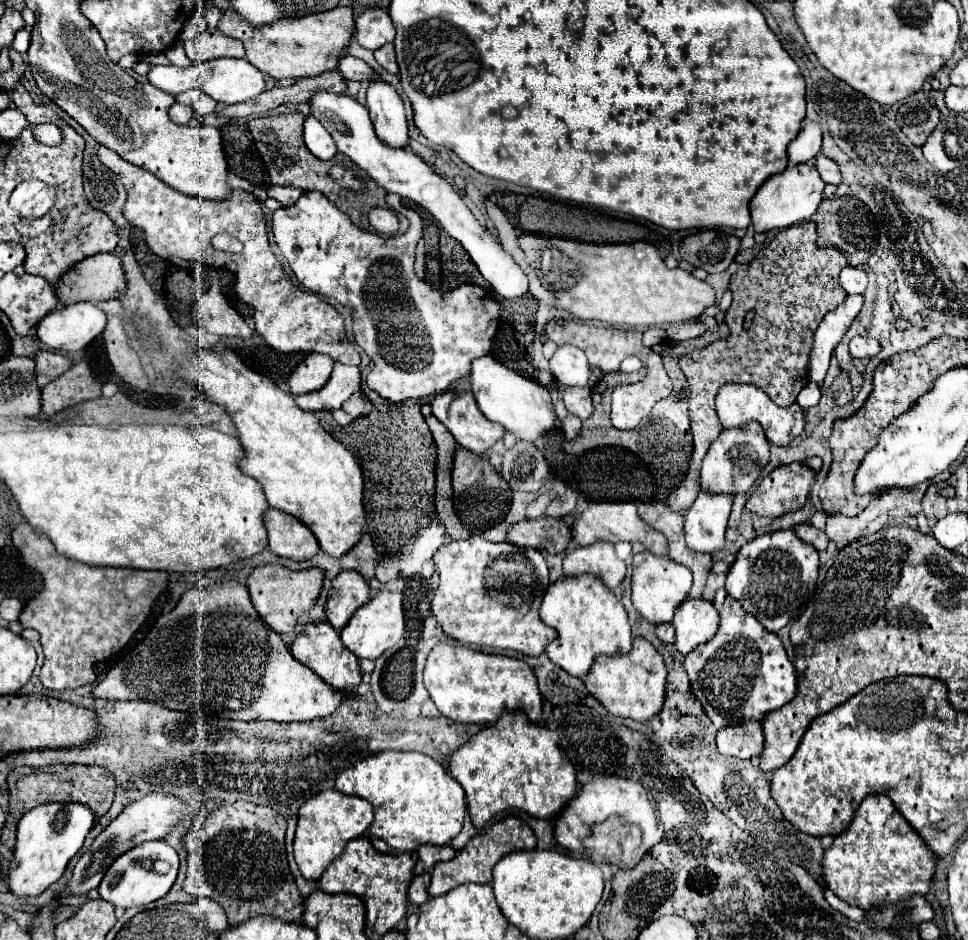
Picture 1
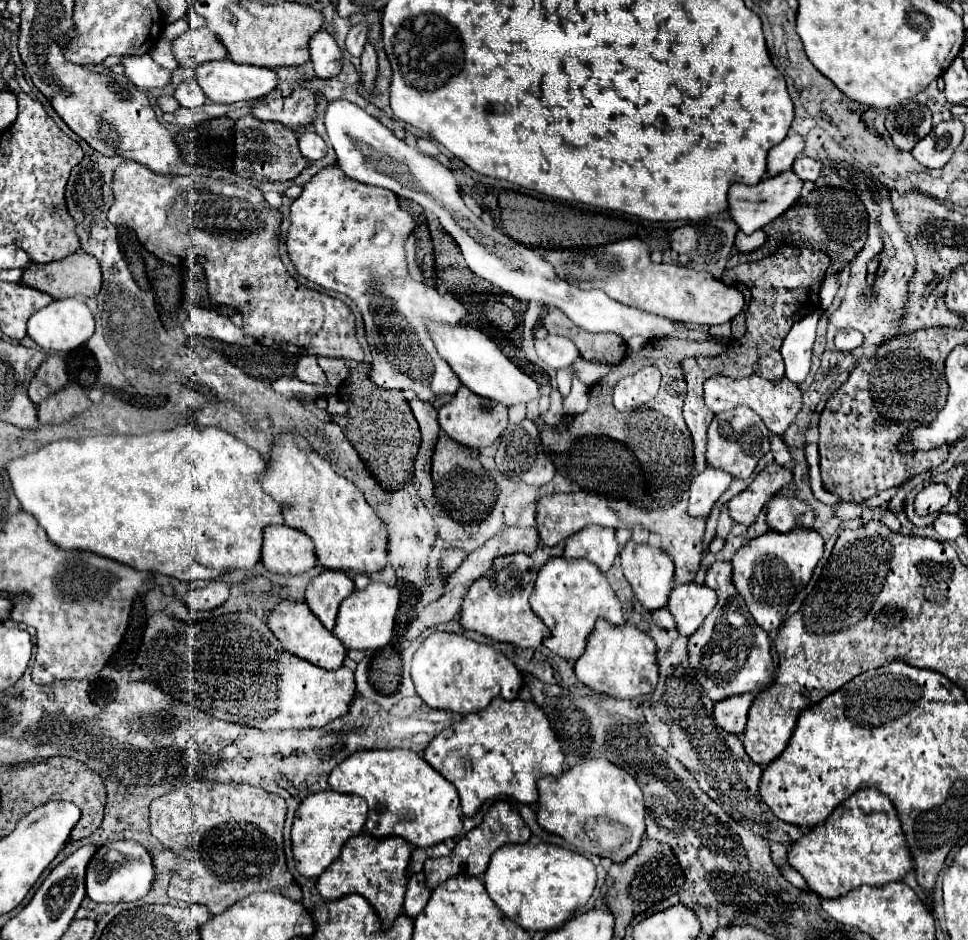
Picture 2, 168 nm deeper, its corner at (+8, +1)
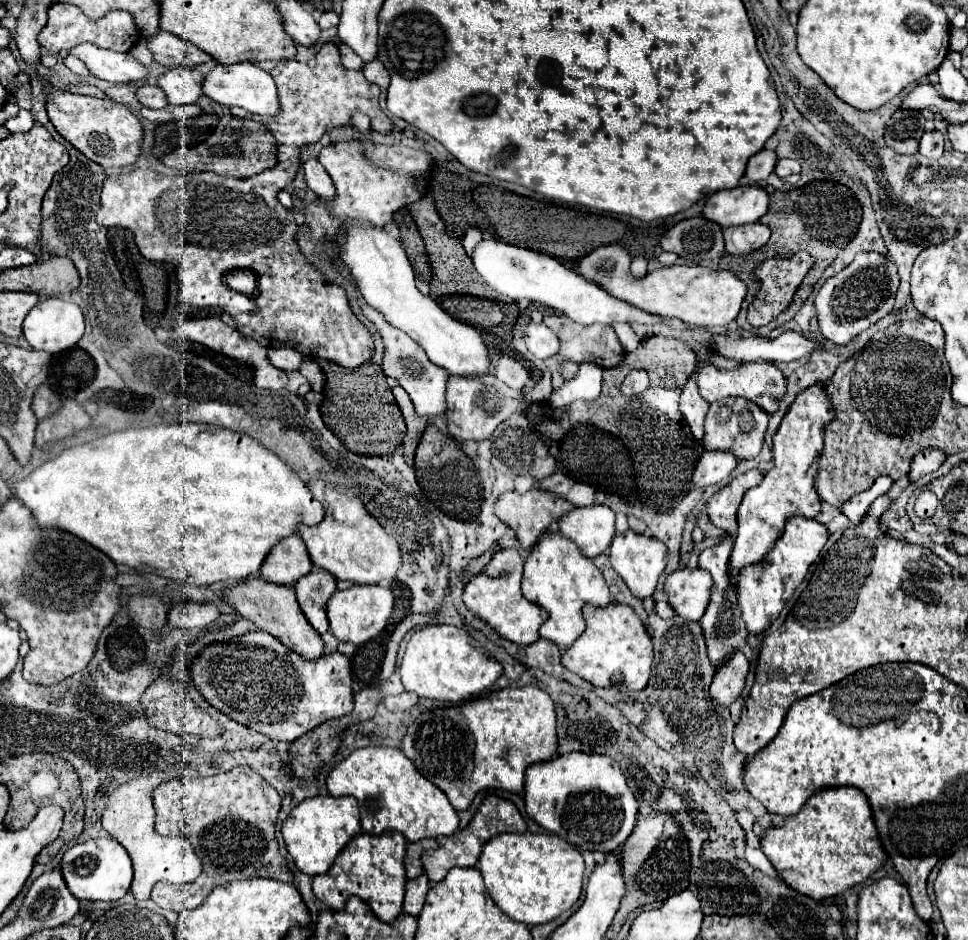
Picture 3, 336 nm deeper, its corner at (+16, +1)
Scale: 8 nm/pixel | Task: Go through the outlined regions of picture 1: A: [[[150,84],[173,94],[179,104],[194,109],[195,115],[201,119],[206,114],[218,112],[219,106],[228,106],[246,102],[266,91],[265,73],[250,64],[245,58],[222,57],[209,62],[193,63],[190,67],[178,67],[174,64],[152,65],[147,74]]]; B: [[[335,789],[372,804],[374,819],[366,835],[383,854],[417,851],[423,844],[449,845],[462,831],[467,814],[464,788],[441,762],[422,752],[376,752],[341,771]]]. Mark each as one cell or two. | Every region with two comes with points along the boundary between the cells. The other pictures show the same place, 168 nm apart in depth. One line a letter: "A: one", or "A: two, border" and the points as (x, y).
A: two, border (175, 97), (186, 89), (200, 87), (218, 106)
B: one

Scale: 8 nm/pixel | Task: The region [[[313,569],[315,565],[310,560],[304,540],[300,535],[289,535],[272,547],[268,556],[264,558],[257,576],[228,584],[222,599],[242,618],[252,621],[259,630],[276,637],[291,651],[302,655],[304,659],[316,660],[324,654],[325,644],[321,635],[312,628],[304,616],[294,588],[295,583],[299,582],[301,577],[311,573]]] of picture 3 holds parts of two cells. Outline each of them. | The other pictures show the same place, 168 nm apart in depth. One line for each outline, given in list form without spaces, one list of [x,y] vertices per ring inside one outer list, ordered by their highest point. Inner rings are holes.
[[[294,534],[272,547],[260,567],[262,579],[288,587],[294,587],[301,577],[315,569],[310,554],[300,535]]]
[[[258,575],[251,576],[251,578],[228,584],[224,589],[222,599],[242,618],[252,621],[259,630],[270,633],[288,649],[302,655],[304,659],[316,660],[324,654],[325,644],[321,635],[312,628],[304,616],[300,604],[298,604],[294,587],[277,585]]]

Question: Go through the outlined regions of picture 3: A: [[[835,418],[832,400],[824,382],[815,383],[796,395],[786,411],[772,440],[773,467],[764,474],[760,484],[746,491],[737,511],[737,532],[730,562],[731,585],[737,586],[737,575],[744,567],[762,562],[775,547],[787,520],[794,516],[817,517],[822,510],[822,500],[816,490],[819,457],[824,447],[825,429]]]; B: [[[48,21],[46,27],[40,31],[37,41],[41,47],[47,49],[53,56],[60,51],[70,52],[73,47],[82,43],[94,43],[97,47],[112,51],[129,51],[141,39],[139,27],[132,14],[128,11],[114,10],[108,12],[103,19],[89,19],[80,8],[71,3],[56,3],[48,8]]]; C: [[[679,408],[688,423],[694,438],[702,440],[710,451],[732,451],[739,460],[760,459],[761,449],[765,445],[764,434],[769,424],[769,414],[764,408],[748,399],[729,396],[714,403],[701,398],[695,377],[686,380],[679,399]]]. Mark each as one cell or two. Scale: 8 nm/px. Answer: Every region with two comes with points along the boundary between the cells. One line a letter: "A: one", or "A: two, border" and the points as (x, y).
A: one
B: one
C: two, border (711, 404), (704, 419), (704, 436)

